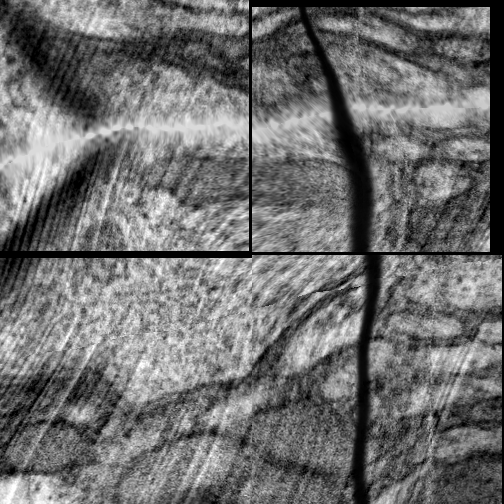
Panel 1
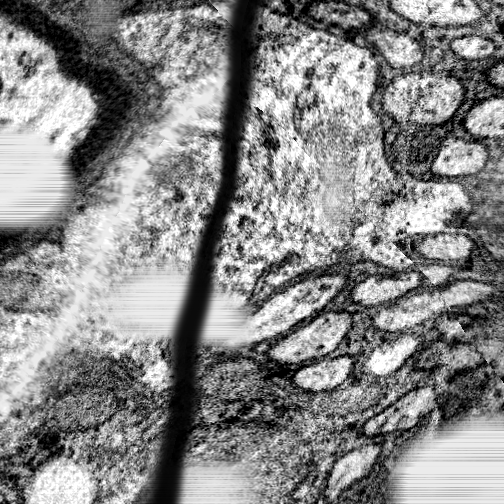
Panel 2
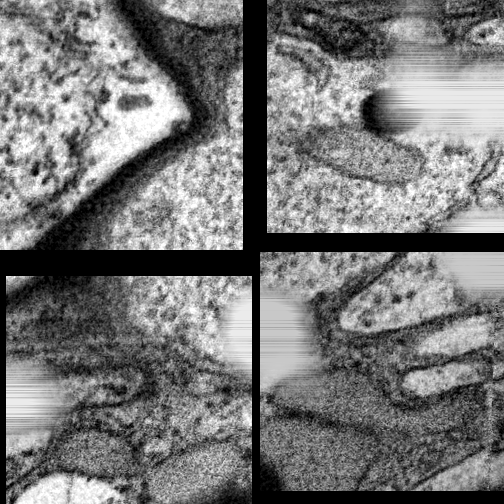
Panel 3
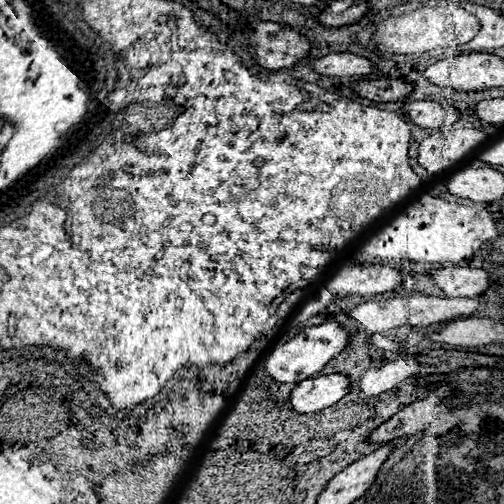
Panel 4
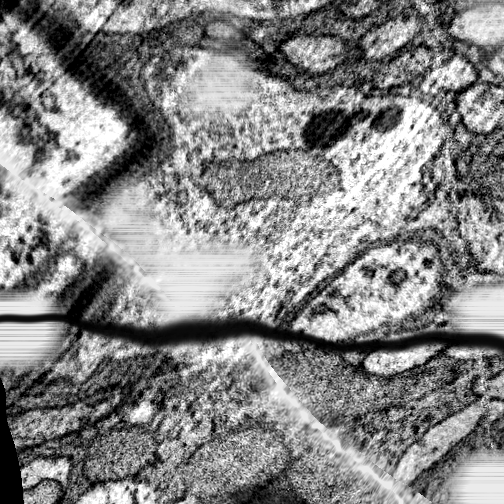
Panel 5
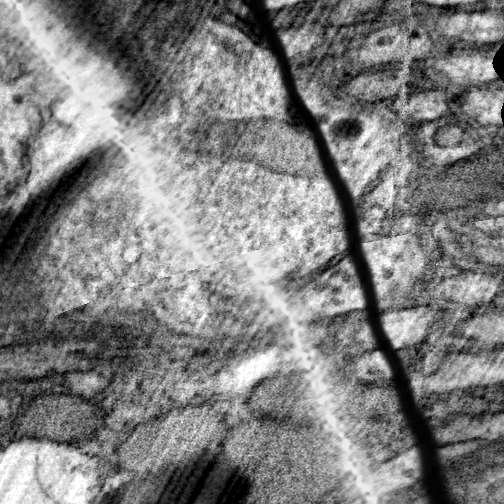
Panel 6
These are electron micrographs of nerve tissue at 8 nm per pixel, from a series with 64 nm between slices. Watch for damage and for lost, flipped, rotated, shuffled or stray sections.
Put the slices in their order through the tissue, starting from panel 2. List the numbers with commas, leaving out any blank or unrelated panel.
2, 4, 1, 5, 6, 3

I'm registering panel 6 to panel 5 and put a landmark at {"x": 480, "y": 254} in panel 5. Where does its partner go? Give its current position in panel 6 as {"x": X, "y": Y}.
{"x": 451, "y": 252}

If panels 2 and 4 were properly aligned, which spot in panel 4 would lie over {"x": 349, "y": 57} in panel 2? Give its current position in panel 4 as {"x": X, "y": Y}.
{"x": 380, "y": 128}

